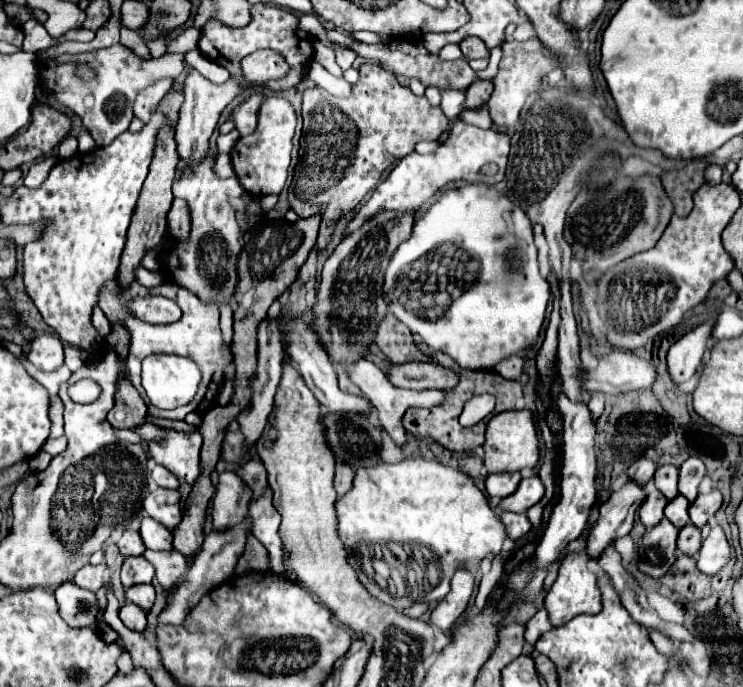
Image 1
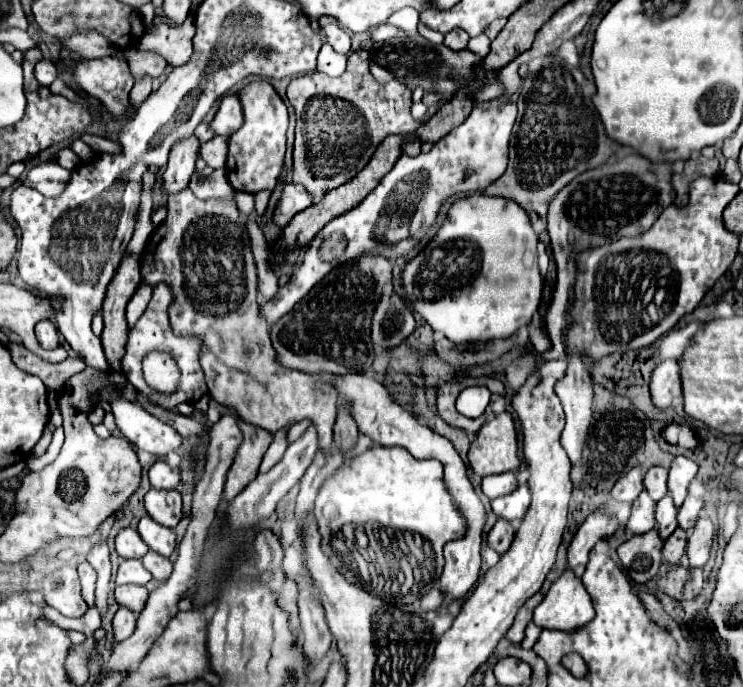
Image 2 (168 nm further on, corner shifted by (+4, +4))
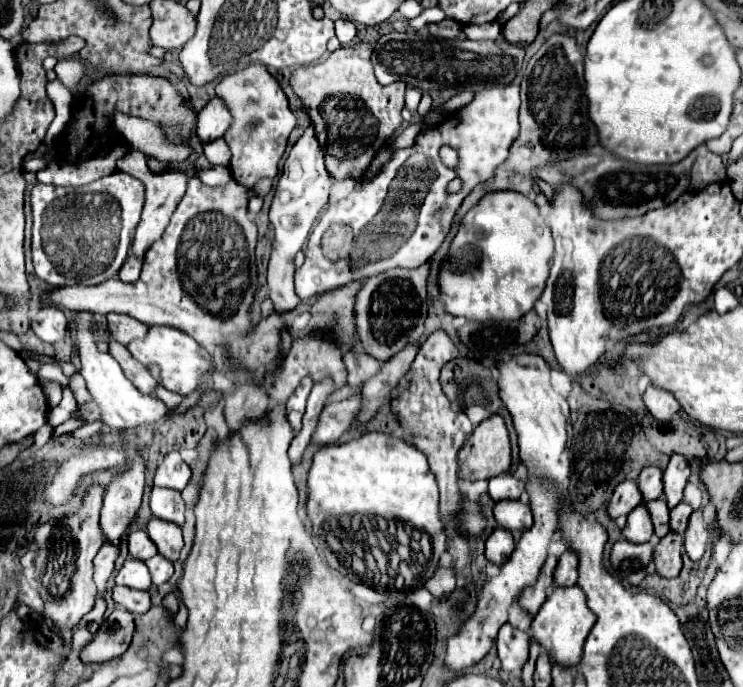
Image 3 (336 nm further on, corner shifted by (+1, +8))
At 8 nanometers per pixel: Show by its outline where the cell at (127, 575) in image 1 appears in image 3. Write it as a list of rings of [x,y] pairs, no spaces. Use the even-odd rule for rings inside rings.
[[[126,558],[124,566],[120,568],[114,582],[120,586],[134,588],[134,590],[148,590],[150,588],[150,572],[144,562],[140,562],[136,558]]]

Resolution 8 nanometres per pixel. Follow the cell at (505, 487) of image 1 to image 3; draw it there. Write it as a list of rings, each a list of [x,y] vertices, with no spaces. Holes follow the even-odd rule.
[[[500,474],[500,476],[492,478],[490,488],[488,488],[488,494],[494,502],[518,500],[522,492],[524,492],[524,482],[512,474]]]

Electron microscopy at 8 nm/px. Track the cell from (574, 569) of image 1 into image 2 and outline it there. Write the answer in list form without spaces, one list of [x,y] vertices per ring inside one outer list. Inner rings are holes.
[[[569,568],[549,588],[543,602],[535,608],[533,622],[541,628],[575,632],[593,620],[595,608],[583,582]]]

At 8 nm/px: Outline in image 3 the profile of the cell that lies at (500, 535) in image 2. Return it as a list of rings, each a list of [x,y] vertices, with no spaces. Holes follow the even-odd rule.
[[[496,528],[488,540],[486,540],[486,548],[484,548],[484,556],[488,558],[488,562],[500,566],[504,564],[504,560],[508,560],[508,556],[514,552],[514,538],[508,530],[504,528]]]

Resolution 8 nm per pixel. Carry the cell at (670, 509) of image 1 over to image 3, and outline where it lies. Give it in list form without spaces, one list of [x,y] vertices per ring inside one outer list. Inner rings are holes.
[[[660,498],[660,500],[652,500],[652,502],[644,502],[644,506],[648,508],[648,514],[652,518],[652,524],[654,524],[654,532],[658,538],[666,536],[670,532],[670,510],[666,506],[666,502]]]

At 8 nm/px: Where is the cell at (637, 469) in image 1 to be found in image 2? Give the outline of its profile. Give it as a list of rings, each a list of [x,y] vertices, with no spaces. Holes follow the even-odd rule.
[[[635,466],[615,482],[611,494],[617,502],[633,502],[641,490],[643,490],[643,470],[641,466]]]

